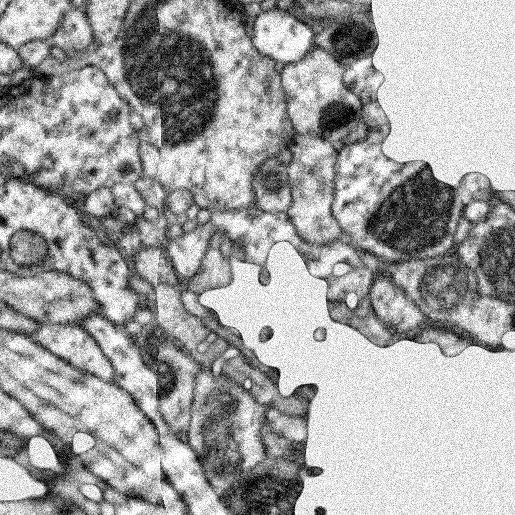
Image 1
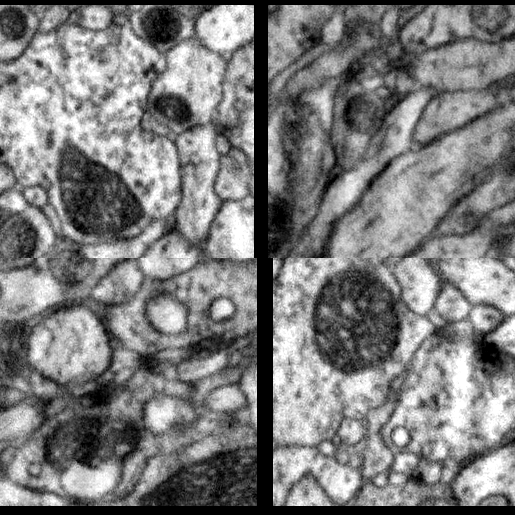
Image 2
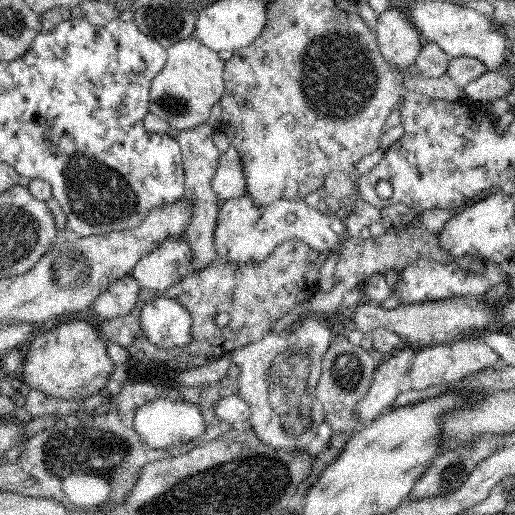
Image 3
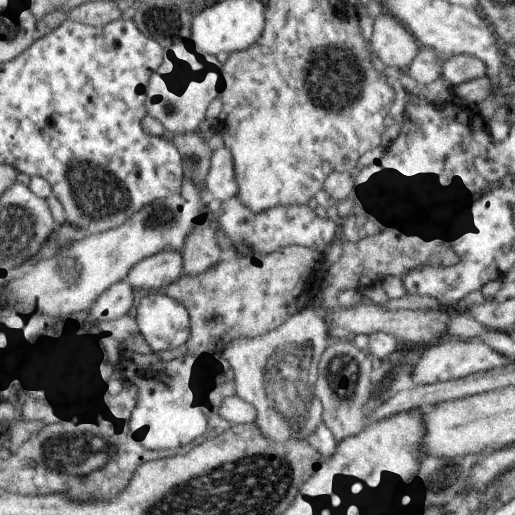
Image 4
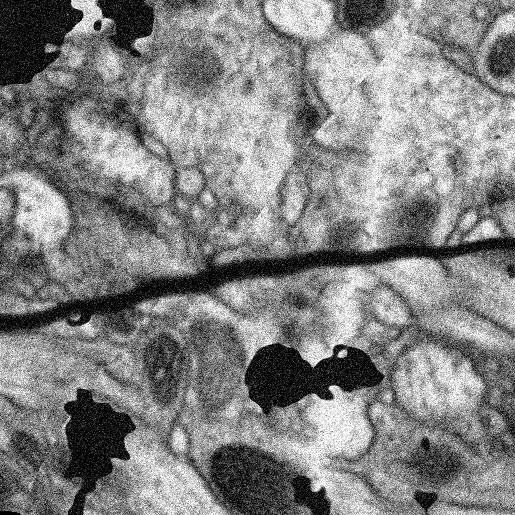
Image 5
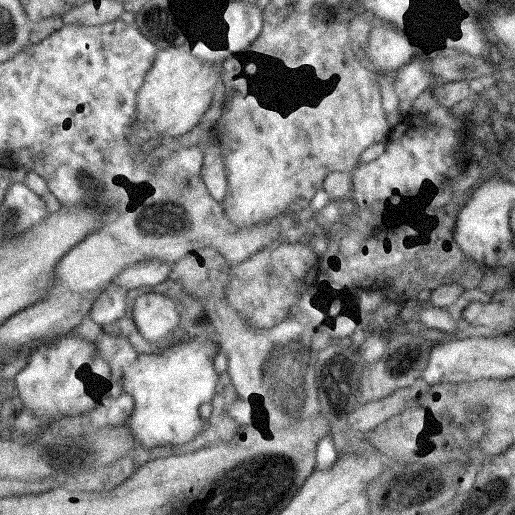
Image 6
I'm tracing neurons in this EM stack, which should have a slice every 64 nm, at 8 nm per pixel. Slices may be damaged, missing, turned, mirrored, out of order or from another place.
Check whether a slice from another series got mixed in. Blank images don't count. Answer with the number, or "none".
none

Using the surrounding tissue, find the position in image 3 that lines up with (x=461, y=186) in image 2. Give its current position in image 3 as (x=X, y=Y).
(x=451, y=439)

